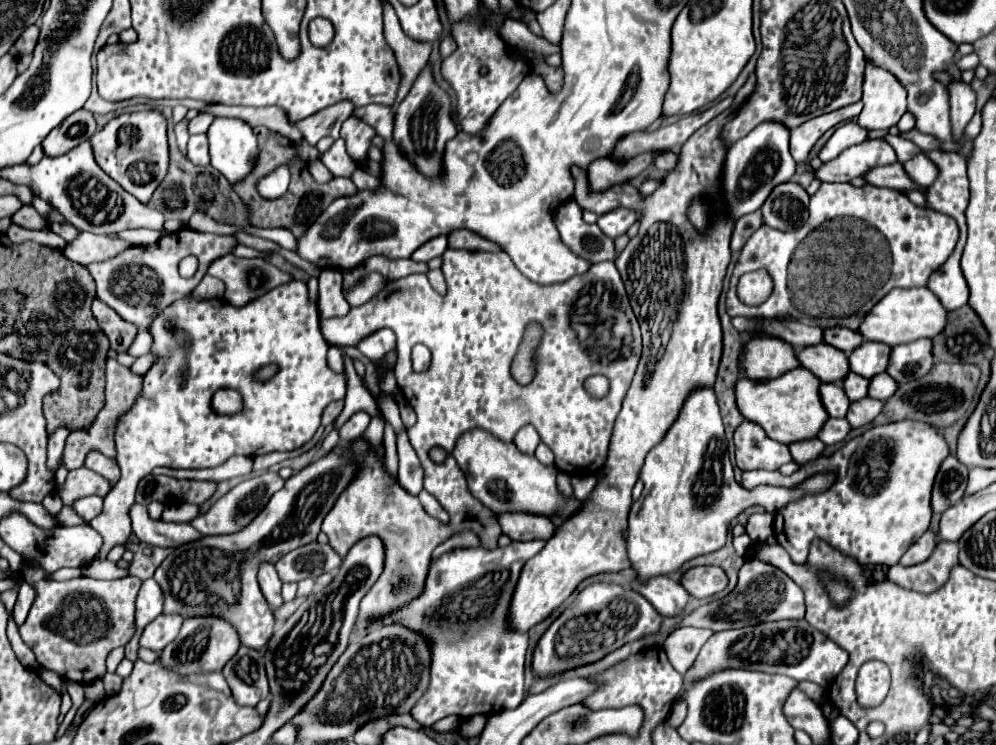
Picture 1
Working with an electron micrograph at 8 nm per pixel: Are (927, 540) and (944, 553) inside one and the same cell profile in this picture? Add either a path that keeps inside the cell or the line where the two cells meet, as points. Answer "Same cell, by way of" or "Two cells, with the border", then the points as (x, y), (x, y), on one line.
Two cells, with the border (899, 563), (901, 566), (909, 567), (925, 562), (936, 548), (937, 540)

